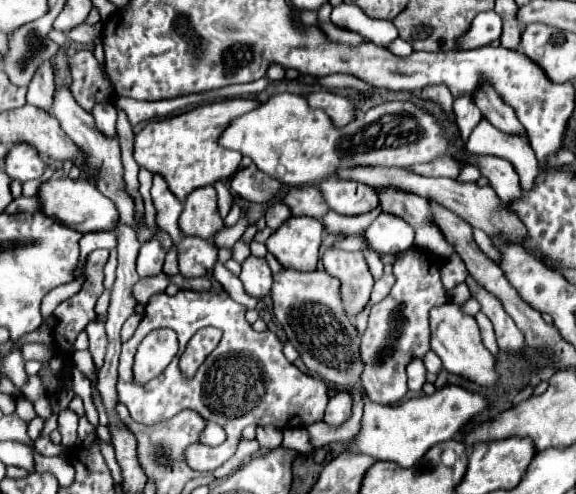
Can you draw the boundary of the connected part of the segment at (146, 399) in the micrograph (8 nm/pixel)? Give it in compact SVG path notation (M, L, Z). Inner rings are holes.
M180 290L176 296L168 296L168 294L158 294L154 296L144 310L144 318L140 322L140 326L136 328L134 336L122 344L122 354L120 354L120 366L118 366L118 402L124 404L130 410L130 416L140 422L140 424L154 424L166 418L172 418L176 412L180 412L182 408L190 408L196 410L204 420L212 420L218 422L226 434L228 440L224 444L216 447L203 445L201 443L190 445L184 452L184 460L188 460L188 466L200 472L212 472L218 466L222 466L236 451L240 434L246 426L250 424L276 424L276 426L310 426L312 422L318 422L324 418L324 408L326 408L326 382L320 378L302 374L294 364L290 364L284 354L282 354L282 342L278 340L278 336L270 330L266 332L256 332L248 322L246 322L246 308L238 302L234 302L226 292L222 294L208 294L208 292L194 292L194 290ZM204 326L214 326L218 330L222 330L222 340L220 344L214 348L214 352L204 360L204 364L198 368L196 376L192 380L184 380L180 376L178 370L178 356L172 360L172 364L168 364L166 372L162 372L158 378L150 380L148 384L142 386L134 386L132 380L132 362L134 362L134 354L138 344L142 342L142 338L156 330L156 328L172 328L178 332L178 340L180 340L180 352L186 348L188 340L194 336L194 332L198 332L198 328Z

